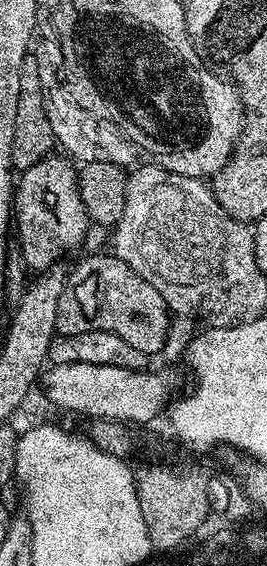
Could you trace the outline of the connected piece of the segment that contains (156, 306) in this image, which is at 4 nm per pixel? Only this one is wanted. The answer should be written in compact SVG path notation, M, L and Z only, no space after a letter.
M113 253L107 255L90 255L75 265L74 271L69 272L66 288L60 297L58 306L59 336L75 335L76 333L88 333L89 331L103 331L104 333L116 333L116 337L124 337L132 349L140 349L148 357L161 352L166 346L166 332L172 322L168 314L168 308L164 297L140 273L136 273L127 263L120 261Z

